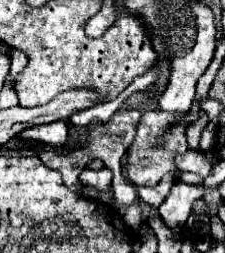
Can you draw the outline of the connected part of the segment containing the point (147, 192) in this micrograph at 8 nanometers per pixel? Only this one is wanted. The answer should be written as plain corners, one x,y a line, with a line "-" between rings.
169,175
169,177
163,177
163,181
159,183
159,185
155,185
155,189
153,187
139,187
137,189
137,193
139,193
139,197
147,203
147,205
151,205
151,207
159,207
163,201
165,201
165,197
167,197
167,193
171,191
171,187
173,187
173,183
175,183
175,179

